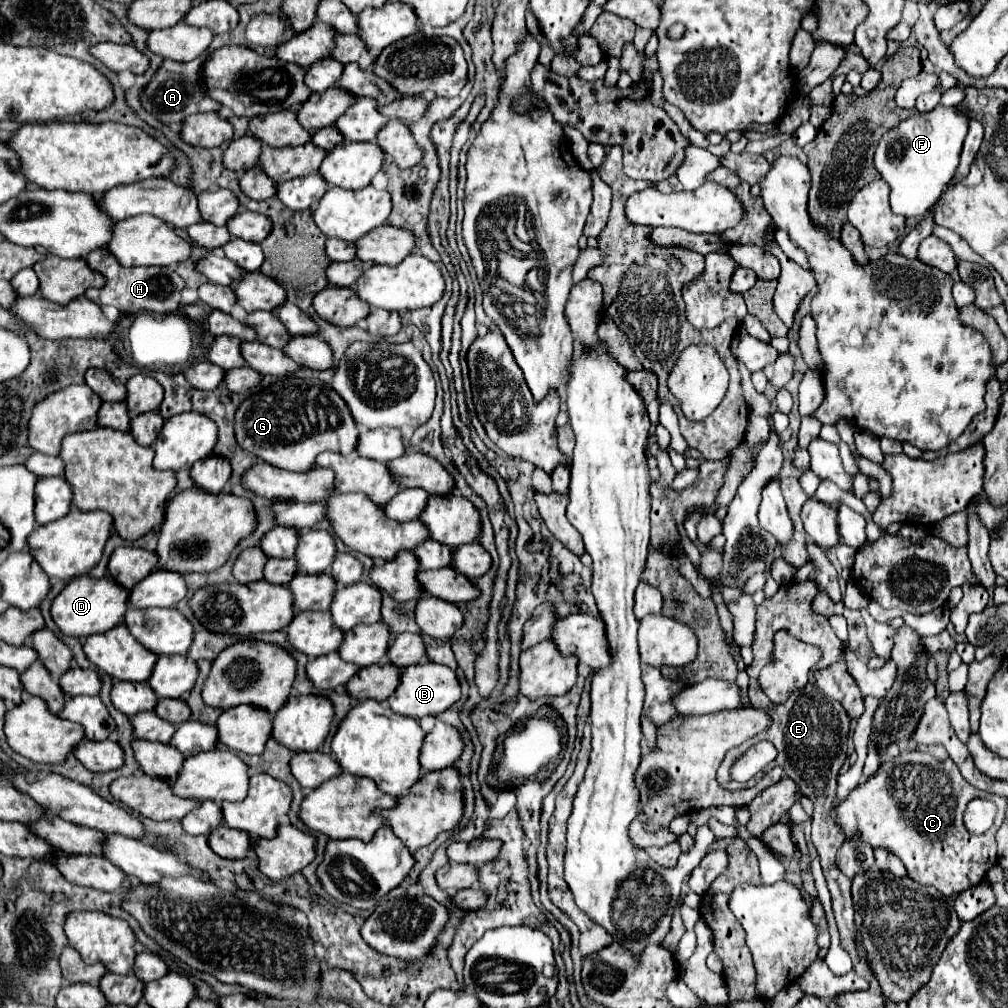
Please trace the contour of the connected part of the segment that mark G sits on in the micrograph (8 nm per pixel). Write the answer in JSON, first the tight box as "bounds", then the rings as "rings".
{"bounds":[235,377,357,473],"rings":[[[283,377],[251,393],[235,411],[235,439],[239,447],[273,467],[295,473],[315,467],[315,457],[323,451],[353,453],[357,435],[357,425],[345,401],[327,383],[315,377]]]}

